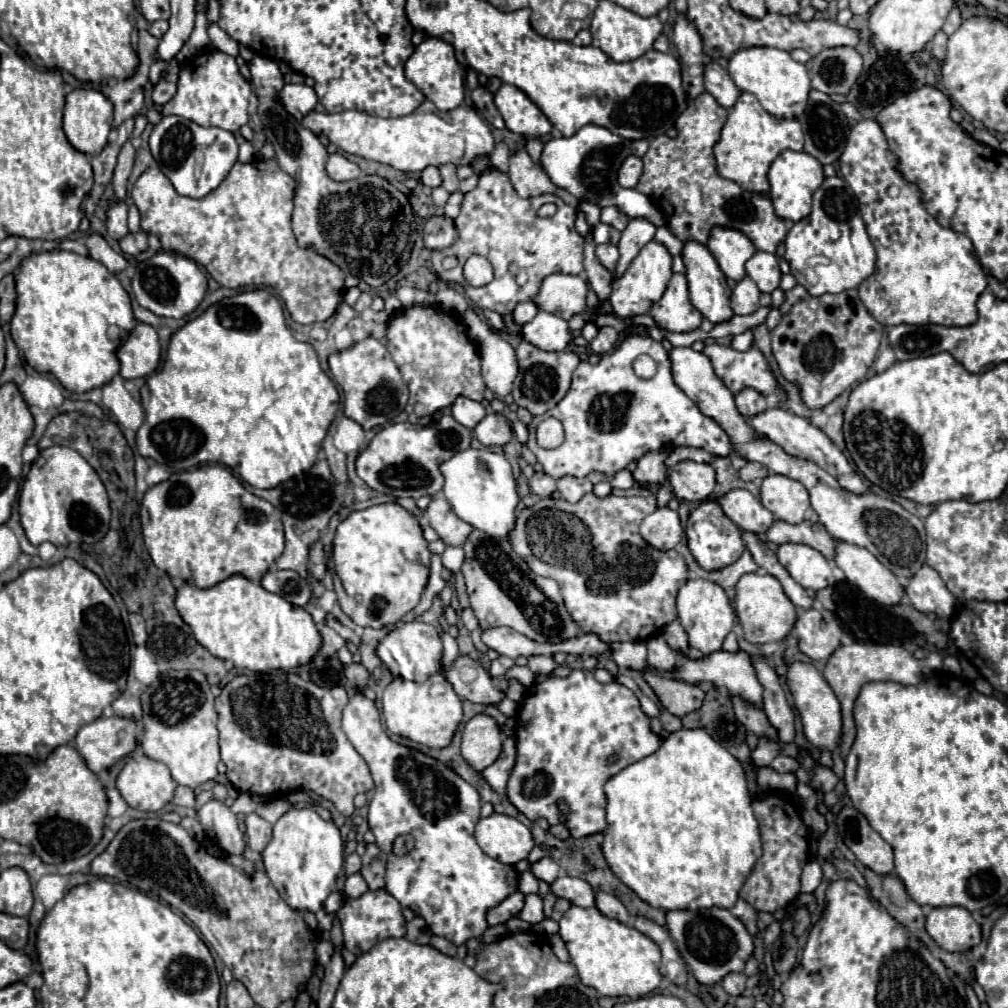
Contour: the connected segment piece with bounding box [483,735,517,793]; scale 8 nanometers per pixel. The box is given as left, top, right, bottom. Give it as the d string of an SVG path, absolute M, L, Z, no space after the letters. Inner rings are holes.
M509 735L505 741L503 741L503 751L499 755L499 759L489 765L487 769L483 769L483 777L487 779L487 783L497 791L497 793L505 793L505 787L507 787L507 779L509 779L509 773L515 765L515 757L517 757L517 749L515 749L515 737Z

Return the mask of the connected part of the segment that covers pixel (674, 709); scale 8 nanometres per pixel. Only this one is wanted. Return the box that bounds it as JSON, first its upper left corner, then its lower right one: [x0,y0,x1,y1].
[645,673,705,717]

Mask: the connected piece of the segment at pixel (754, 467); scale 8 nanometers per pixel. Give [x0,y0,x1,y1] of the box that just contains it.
[739,463,769,481]

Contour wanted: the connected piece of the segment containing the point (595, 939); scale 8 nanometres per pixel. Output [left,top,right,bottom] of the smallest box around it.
[559,905,661,999]

